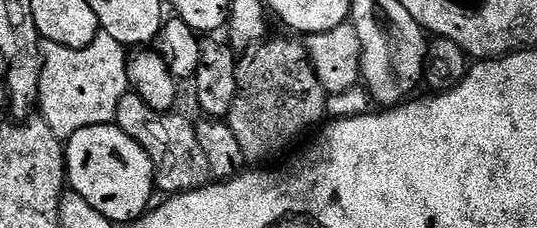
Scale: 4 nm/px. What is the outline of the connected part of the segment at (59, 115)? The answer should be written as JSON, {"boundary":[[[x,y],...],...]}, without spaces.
{"boundary":[[[99,32],[92,43],[80,50],[72,50],[50,41],[45,42],[36,101],[39,106],[42,104],[42,110],[40,110],[42,120],[48,123],[48,127],[52,127],[57,137],[69,139],[72,134],[84,127],[113,122],[120,99],[124,99],[124,95],[131,92],[131,89],[127,46],[112,39],[112,35]]]}

